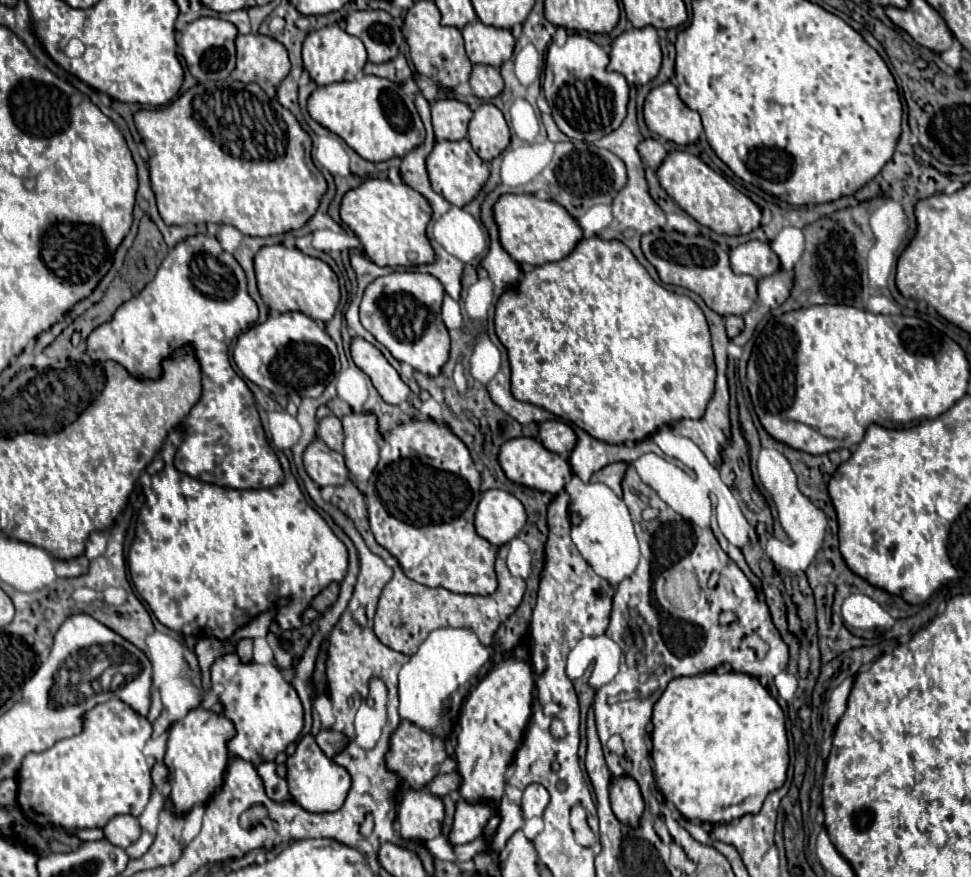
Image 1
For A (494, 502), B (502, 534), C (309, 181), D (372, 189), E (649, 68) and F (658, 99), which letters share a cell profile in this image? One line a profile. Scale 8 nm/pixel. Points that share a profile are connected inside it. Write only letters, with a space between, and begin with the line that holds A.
A B
C
D
E
F

